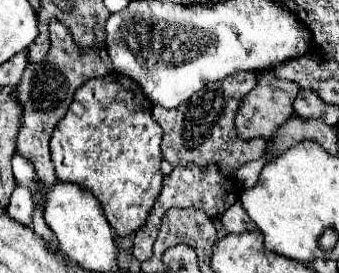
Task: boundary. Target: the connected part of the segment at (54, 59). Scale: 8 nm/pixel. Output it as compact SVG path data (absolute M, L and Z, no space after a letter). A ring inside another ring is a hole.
M58 19L50 21L50 51L42 63L28 63L24 75L16 87L16 99L22 105L22 125L16 135L16 153L26 157L26 161L34 167L38 181L42 179L44 187L56 185L54 165L48 151L50 135L56 123L66 115L68 105L72 103L74 91L92 77L104 77L112 71L112 61L106 47L80 47L72 31L60 23Z

